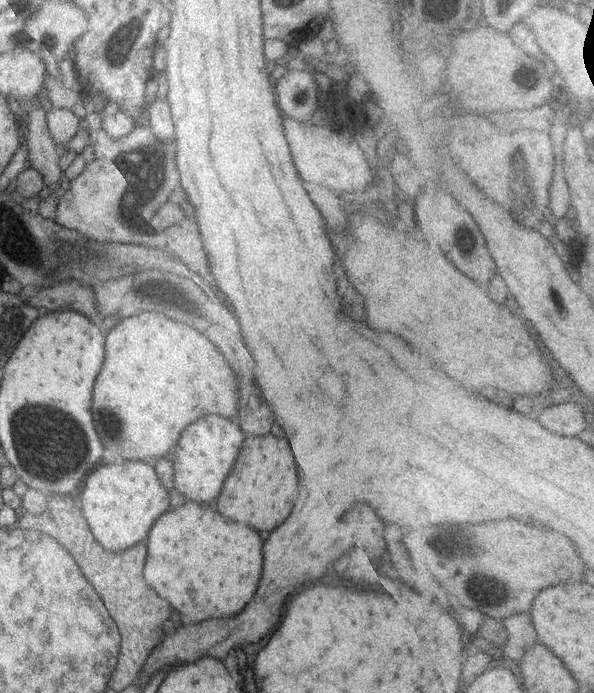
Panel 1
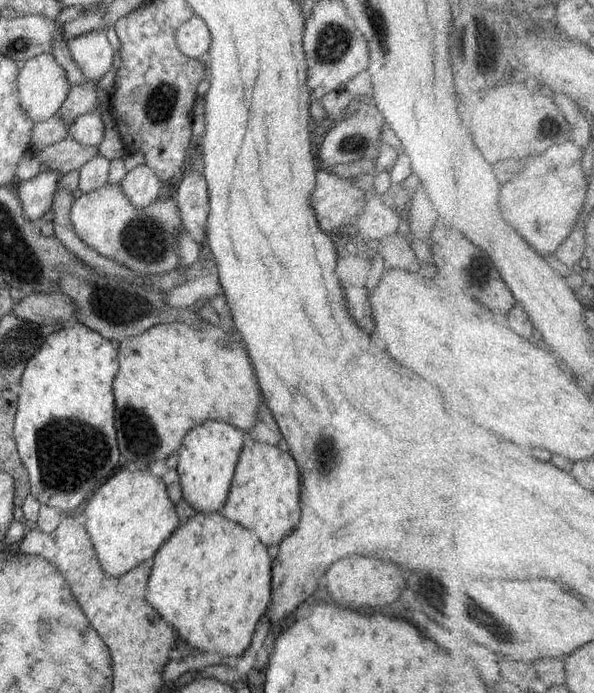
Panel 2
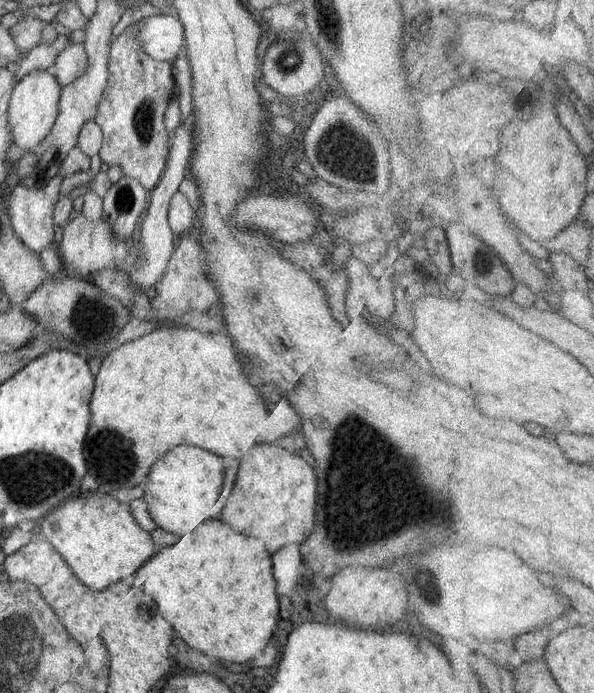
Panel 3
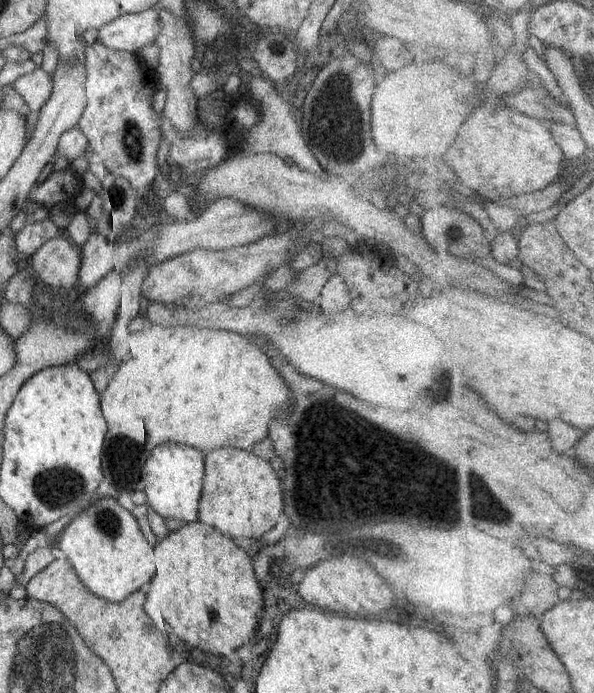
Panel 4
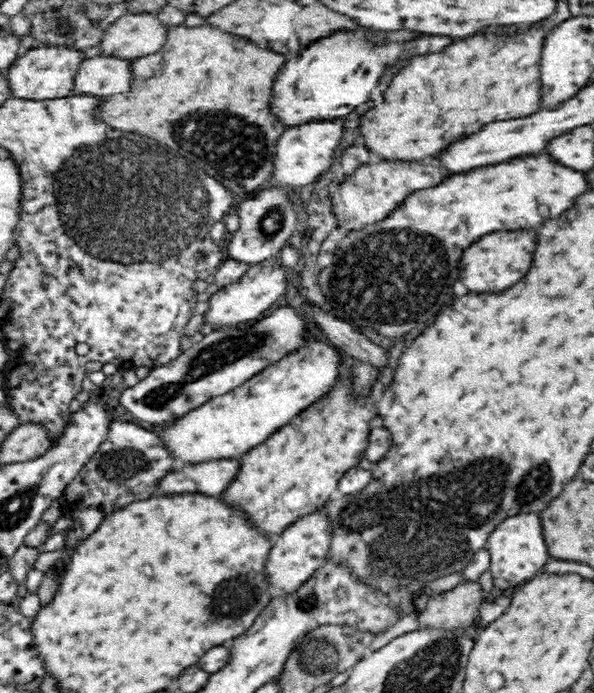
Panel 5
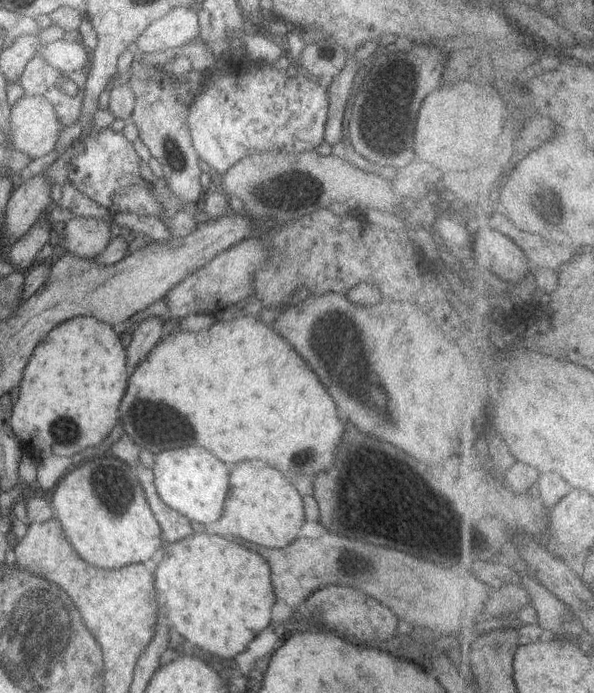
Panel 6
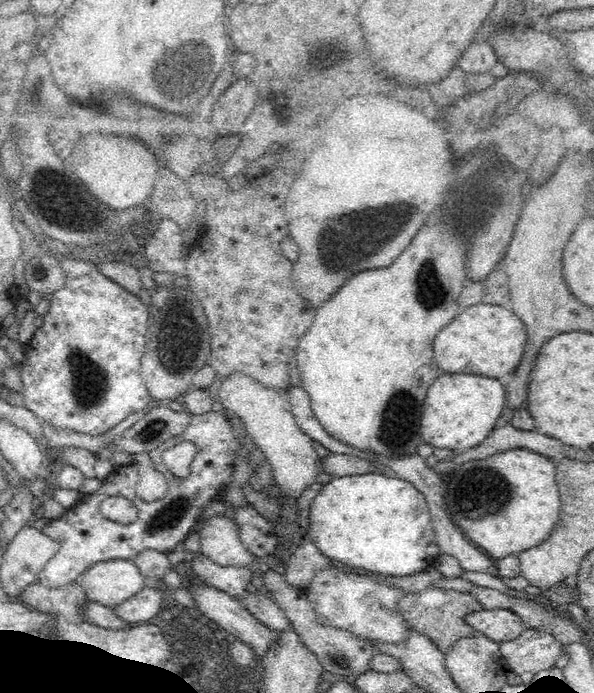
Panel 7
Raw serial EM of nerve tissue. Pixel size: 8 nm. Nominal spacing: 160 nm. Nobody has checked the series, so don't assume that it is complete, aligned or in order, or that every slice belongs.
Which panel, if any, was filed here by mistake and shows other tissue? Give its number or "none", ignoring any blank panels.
5

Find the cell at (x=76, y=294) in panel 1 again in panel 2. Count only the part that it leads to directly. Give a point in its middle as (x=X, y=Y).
(x=42, y=310)

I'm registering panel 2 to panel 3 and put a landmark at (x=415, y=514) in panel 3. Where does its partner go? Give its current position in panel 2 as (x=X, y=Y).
(x=390, y=517)

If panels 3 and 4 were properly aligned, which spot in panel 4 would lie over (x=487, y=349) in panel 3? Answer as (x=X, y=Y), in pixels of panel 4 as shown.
(x=471, y=330)

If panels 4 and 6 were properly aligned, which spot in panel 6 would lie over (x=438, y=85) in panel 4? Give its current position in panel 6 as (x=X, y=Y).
(x=500, y=105)

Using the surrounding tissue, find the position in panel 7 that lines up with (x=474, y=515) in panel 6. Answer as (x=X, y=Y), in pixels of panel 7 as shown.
(x=496, y=129)

